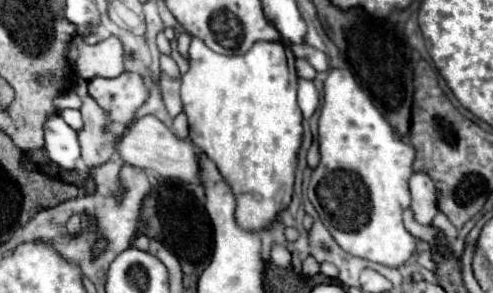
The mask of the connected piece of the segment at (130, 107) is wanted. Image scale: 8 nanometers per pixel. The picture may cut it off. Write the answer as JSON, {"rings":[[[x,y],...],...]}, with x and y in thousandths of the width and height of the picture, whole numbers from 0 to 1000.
{"rings":[[[249,246],[237,266],[189,266],[181,273],[185,328],[237,423],[262,423],[274,403],[278,369],[298,341],[298,300],[290,266],[270,246]]]}

